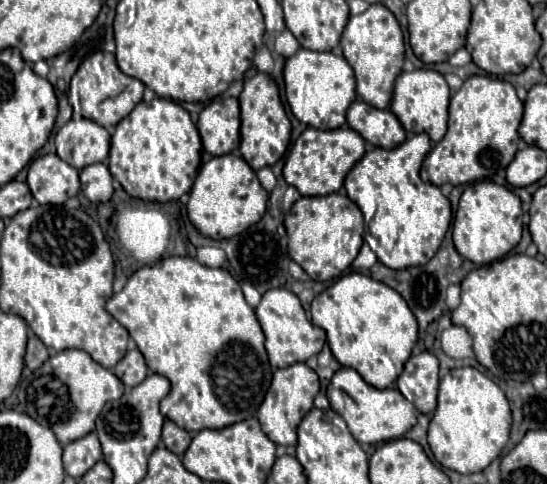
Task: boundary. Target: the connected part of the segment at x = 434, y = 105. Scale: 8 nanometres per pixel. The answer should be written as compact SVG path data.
M414 70L414 72L402 72L396 78L394 86L394 98L392 98L392 112L398 116L400 124L408 134L414 132L426 132L432 142L442 140L446 134L446 122L448 122L448 102L450 102L450 88L444 80L444 76L436 70Z

